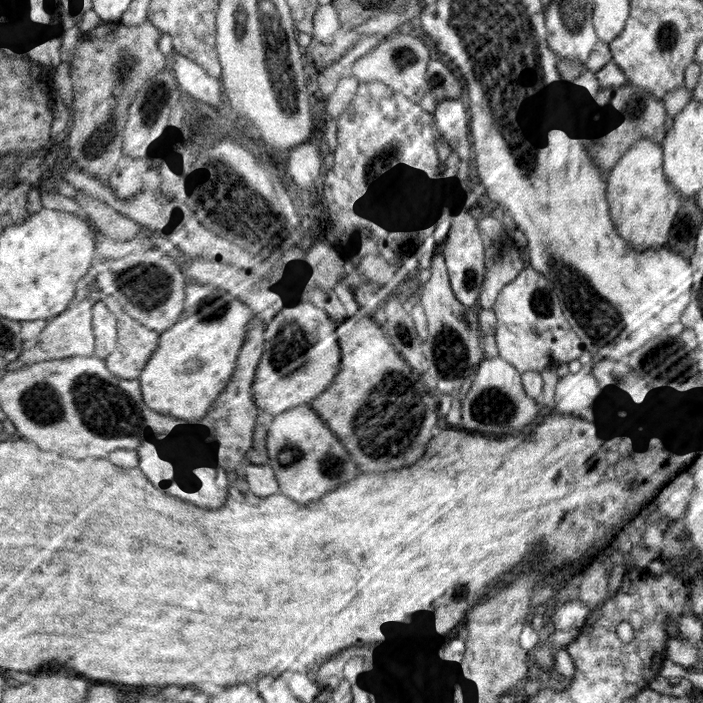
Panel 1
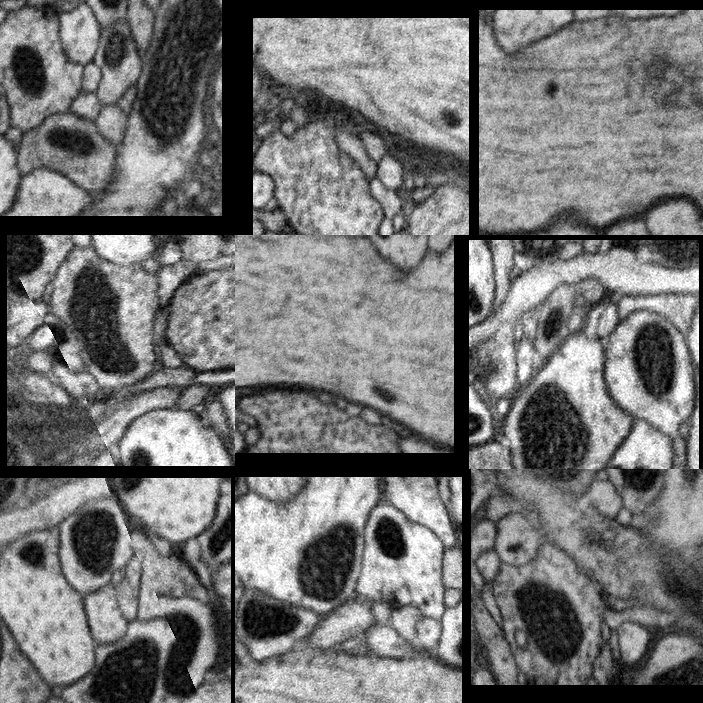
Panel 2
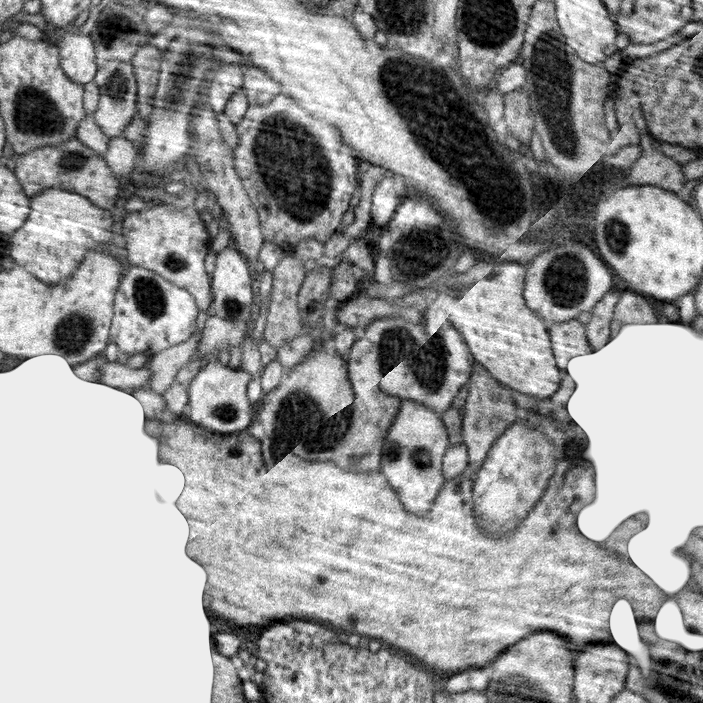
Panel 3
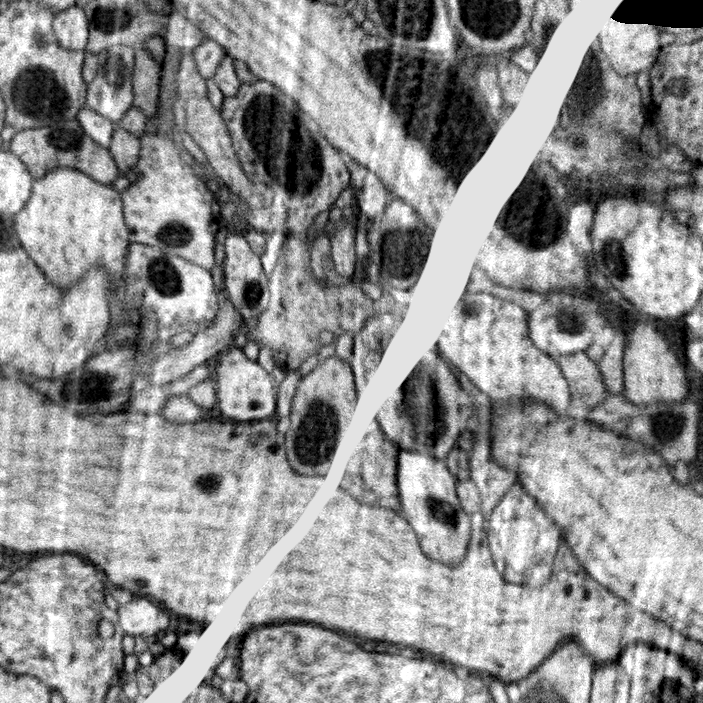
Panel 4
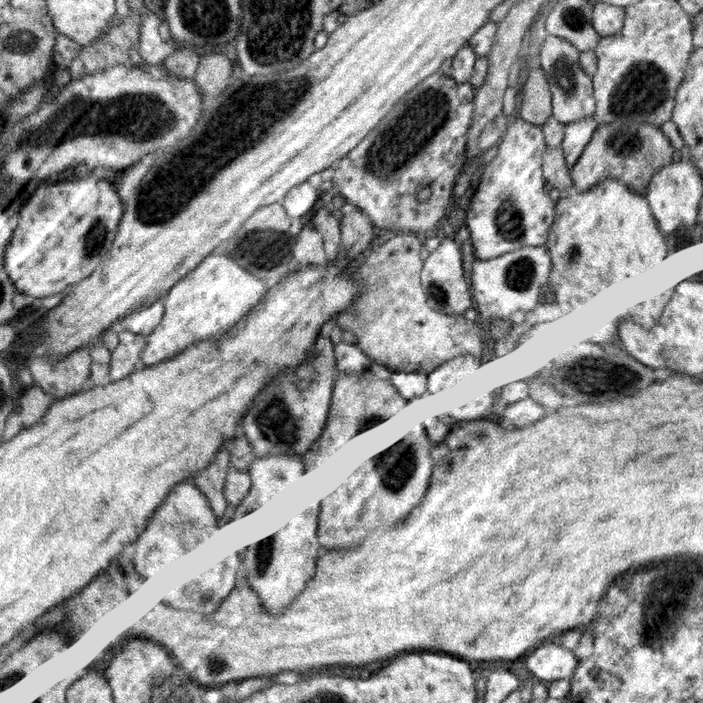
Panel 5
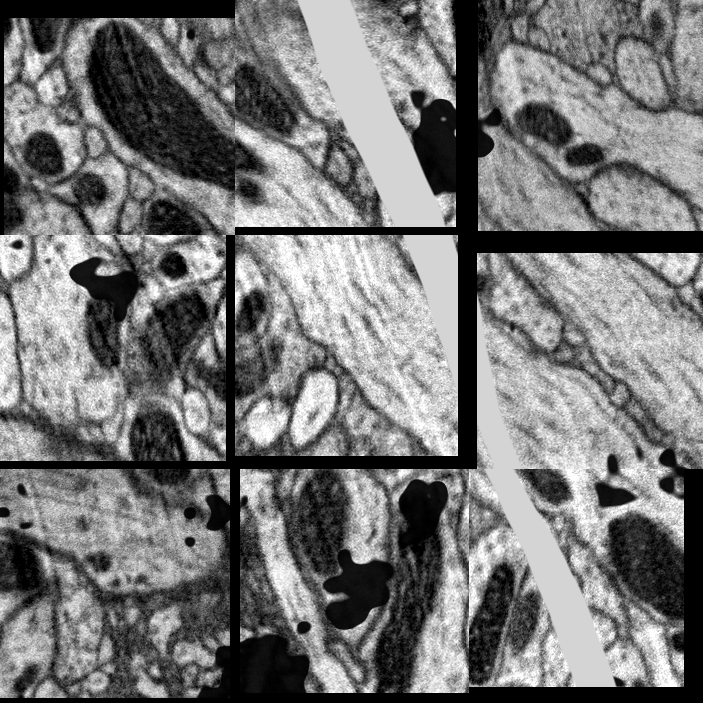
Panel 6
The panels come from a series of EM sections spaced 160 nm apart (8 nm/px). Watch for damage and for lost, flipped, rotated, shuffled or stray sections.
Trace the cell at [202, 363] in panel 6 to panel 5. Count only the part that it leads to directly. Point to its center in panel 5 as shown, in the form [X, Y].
[390, 317]

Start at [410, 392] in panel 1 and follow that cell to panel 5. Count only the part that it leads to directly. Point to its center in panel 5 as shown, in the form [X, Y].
[379, 472]

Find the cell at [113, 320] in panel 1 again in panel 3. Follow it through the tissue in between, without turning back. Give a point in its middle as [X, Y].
[599, 330]

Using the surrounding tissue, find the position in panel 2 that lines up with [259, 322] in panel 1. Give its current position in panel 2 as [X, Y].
[689, 324]

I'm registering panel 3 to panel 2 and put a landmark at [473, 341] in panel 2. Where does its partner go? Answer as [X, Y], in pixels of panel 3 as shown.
[225, 330]

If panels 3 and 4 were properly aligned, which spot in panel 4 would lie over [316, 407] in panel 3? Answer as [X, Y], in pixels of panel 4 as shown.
[330, 397]

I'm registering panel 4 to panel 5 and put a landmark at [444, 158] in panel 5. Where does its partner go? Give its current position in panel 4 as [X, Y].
[245, 162]

